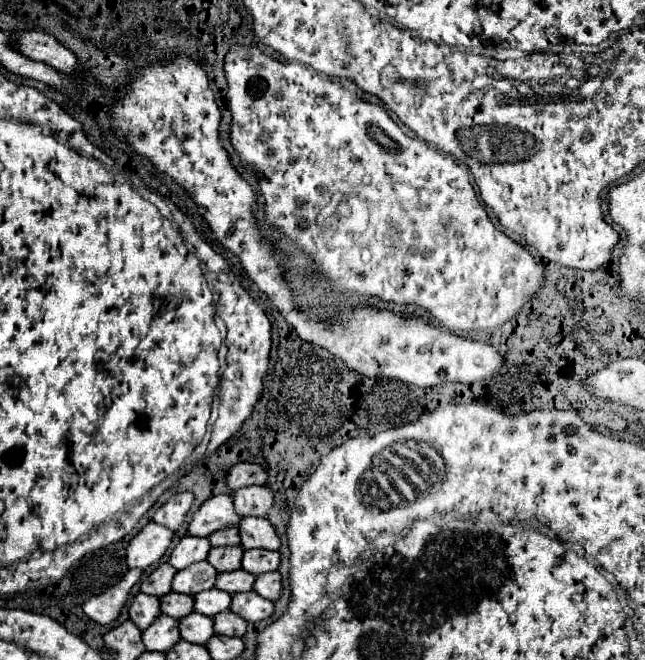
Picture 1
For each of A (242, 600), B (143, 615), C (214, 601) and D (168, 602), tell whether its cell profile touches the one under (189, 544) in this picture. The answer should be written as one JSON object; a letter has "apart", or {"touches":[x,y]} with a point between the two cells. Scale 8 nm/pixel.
{"A":"apart","B":"apart","C":"apart","D":"apart"}

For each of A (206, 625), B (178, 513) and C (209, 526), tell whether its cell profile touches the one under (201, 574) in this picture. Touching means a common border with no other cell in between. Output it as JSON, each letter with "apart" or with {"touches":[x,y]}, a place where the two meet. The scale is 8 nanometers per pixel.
{"A":"apart","B":"apart","C":"apart"}

